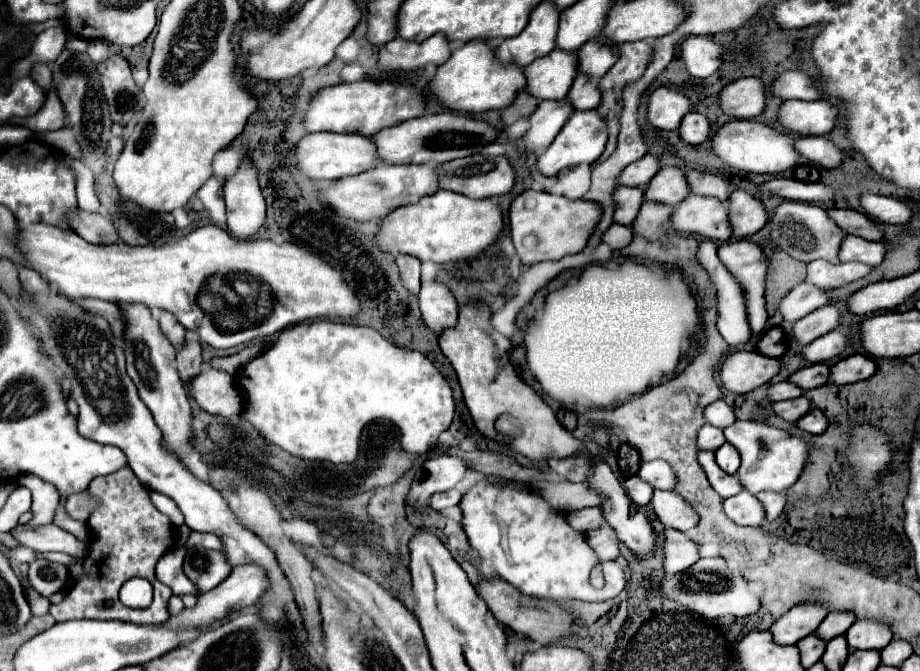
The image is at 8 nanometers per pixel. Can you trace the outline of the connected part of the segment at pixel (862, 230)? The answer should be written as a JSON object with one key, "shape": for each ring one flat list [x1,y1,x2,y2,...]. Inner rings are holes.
{"shape":[[830,209,828,215,850,235,864,237,868,241,882,241,884,233,882,229,864,213,854,209]]}

